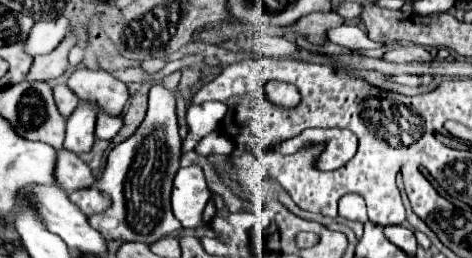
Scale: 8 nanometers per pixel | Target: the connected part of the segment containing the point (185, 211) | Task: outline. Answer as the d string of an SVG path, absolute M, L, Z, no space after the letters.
M199 166L179 168L173 182L171 206L175 218L183 224L183 228L199 228L201 216L211 198L211 192L205 184L205 176Z

